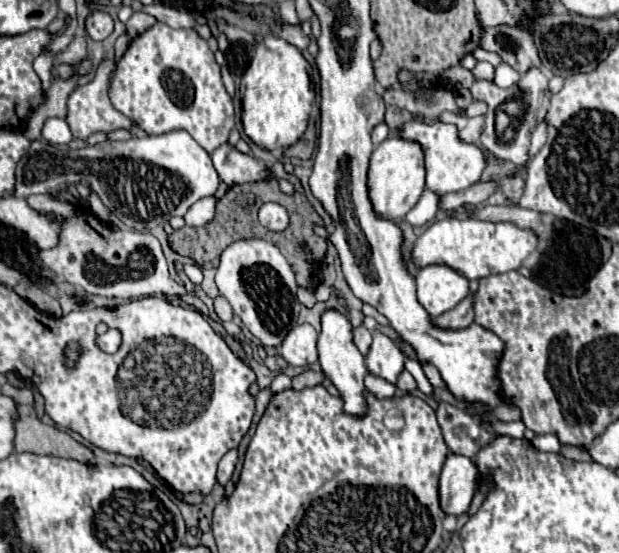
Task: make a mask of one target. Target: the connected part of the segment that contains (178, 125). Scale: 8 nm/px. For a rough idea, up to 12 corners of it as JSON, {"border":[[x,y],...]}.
{"border":[[154,23],[118,61],[112,105],[208,153],[234,107],[206,39]]}

